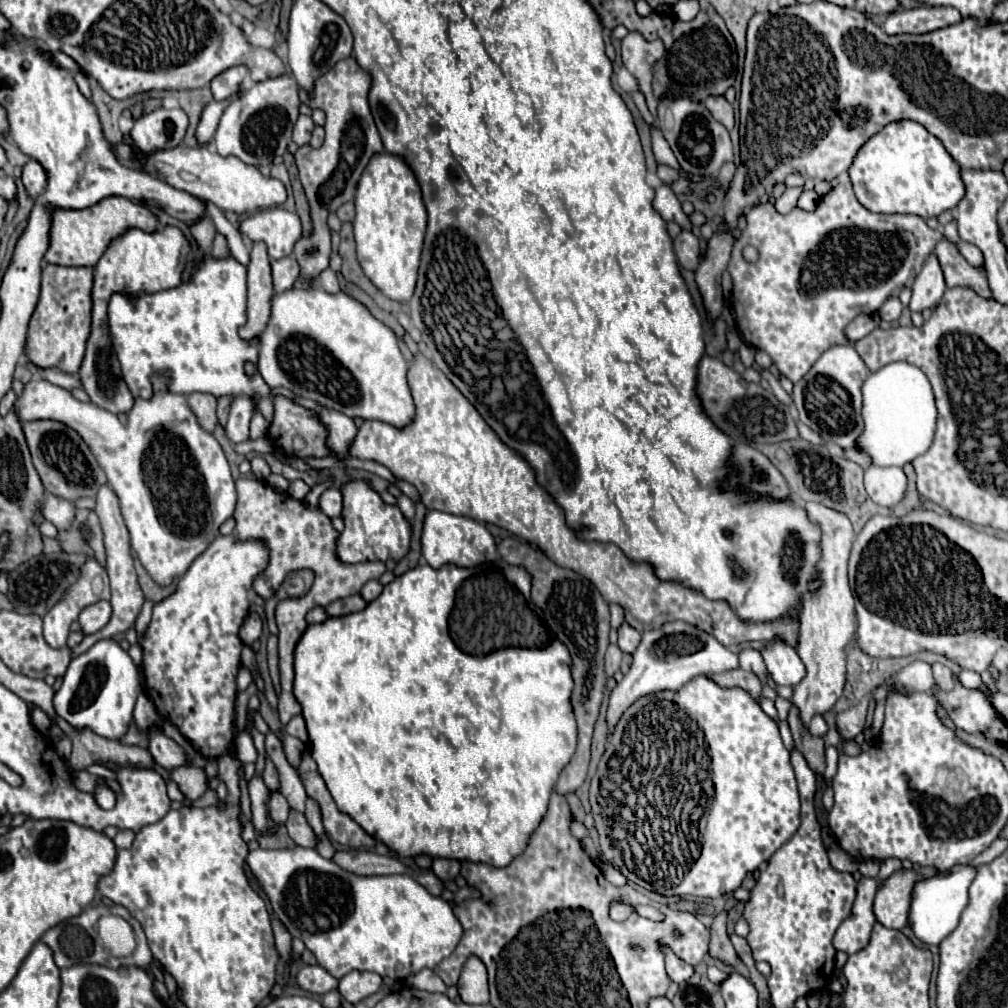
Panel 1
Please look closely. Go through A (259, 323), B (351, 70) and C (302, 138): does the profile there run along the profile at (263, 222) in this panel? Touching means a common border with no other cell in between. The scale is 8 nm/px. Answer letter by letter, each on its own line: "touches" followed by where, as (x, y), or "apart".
A: touches (265, 248)
B: touches (294, 244)
C: apart

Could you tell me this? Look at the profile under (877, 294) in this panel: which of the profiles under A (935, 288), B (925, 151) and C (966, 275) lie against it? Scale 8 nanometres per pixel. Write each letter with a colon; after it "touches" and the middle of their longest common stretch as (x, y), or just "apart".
A: touches (921, 269)
B: touches (878, 212)
C: touches (937, 243)

